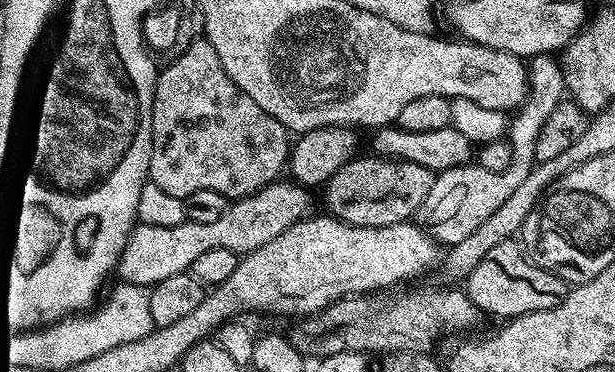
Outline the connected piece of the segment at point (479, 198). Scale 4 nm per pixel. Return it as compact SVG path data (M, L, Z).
M550 52L537 54L529 60L529 97L526 104L522 104L514 113L513 119L509 124L509 143L519 144L519 149L514 152L514 161L510 166L503 170L500 176L491 176L491 180L483 180L479 172L471 176L471 192L475 192L475 204L455 204L455 172L440 172L436 175L433 186L421 202L417 213L417 223L432 240L443 246L450 246L461 242L461 238L466 238L468 234L473 234L493 210L497 210L495 204L501 206L499 200L505 202L521 182L531 172L535 159L535 143L537 134L541 134L541 126L545 126L545 118L553 114L555 109L567 92L567 82L565 79L565 69L558 59Z

